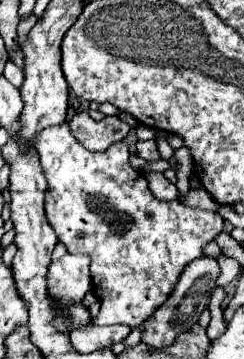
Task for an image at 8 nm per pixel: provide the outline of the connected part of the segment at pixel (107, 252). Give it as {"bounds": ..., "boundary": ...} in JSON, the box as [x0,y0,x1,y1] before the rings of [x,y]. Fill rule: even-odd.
{"bounds":[34,124,224,326],"boundary":[[[62,124],[56,128],[46,128],[36,138],[34,146],[48,180],[44,210],[58,242],[62,242],[70,254],[86,254],[92,260],[92,286],[102,304],[94,322],[98,326],[142,324],[170,296],[182,268],[202,256],[202,246],[216,238],[224,220],[218,214],[214,214],[214,220],[208,220],[210,212],[188,208],[178,200],[164,202],[154,198],[144,178],[146,174],[130,166],[130,152],[124,142],[112,144],[106,152],[90,152],[76,142],[68,124]]]}

